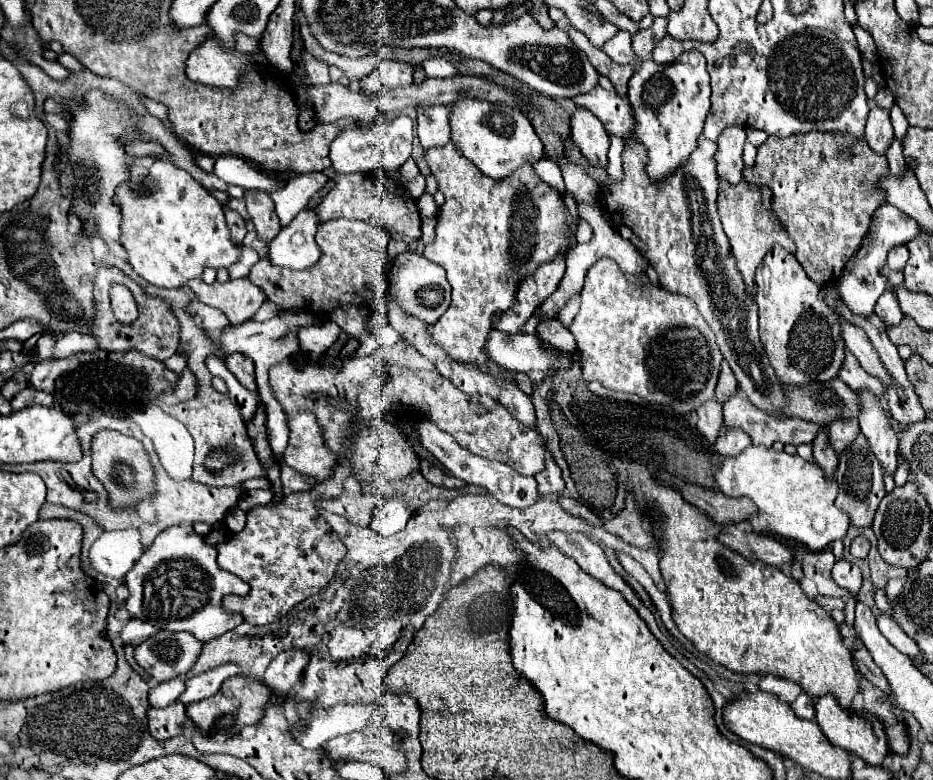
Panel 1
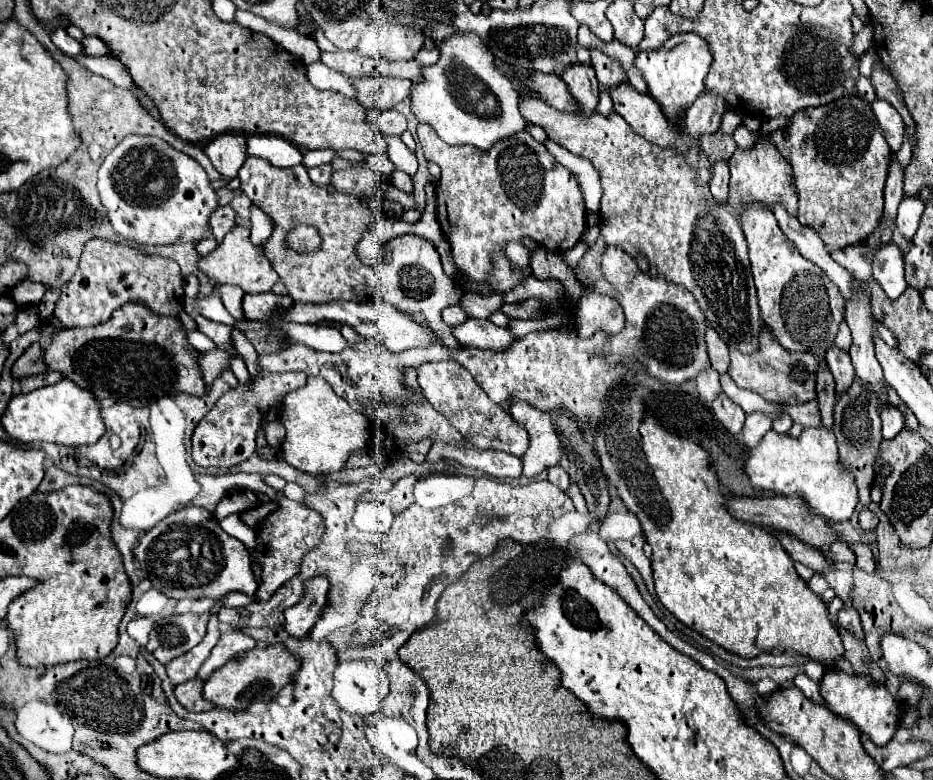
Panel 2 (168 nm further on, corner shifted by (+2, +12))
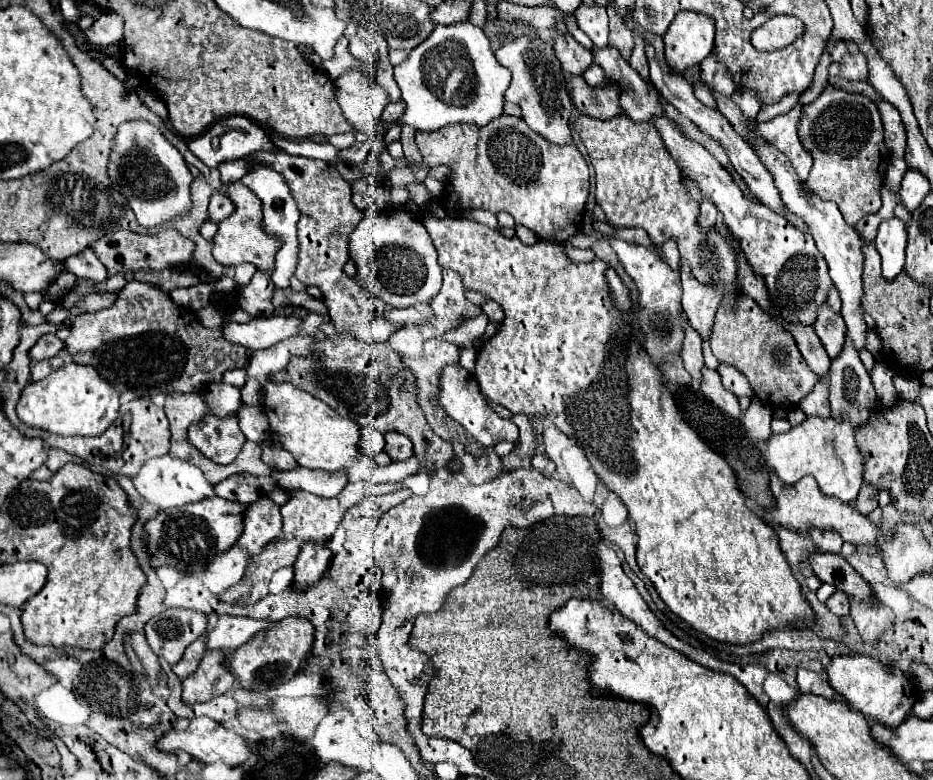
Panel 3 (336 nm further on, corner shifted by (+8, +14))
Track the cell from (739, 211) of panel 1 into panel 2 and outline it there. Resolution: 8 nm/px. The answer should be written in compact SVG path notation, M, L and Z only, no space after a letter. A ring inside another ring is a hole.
M762 136L756 140L756 144L748 150L736 148L730 160L730 196L728 196L728 210L732 214L740 212L742 202L764 202L766 206L772 206L776 200L786 204L788 212L796 214L798 210L798 196L796 188L792 186L792 166L788 160L778 152L778 148L772 144L770 138Z

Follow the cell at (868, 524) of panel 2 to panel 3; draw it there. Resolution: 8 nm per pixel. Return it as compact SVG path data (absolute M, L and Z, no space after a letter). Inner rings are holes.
M864 484L856 498L856 510L860 514L870 514L876 508L878 508L878 488Z

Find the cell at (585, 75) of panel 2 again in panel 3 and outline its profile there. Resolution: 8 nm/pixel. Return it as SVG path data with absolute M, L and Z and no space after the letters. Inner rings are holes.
M570 34L556 36L554 52L562 64L562 70L568 74L584 76L584 72L592 66L592 54L586 48L582 48Z

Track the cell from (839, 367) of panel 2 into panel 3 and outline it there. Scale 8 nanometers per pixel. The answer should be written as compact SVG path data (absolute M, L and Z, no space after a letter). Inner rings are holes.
M824 304L818 310L818 318L816 318L814 330L816 330L818 338L822 340L828 356L832 360L838 358L838 354L842 352L842 340L844 340L844 332L846 332L846 326L844 326L842 316L840 314L834 314L828 308L828 304Z

